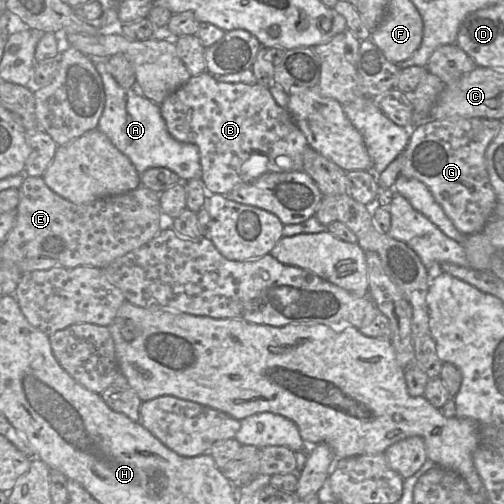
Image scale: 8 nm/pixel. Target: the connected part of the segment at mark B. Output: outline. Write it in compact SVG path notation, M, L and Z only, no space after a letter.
M204 72L192 76L160 104L168 132L179 142L198 147L202 168L201 181L208 194L228 194L235 186L254 181L265 173L303 170L303 153L308 141L287 108L280 107L269 88L260 84L225 83Z

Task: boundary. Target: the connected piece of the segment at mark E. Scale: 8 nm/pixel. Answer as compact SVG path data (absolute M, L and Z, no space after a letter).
M27 176L19 190L16 221L3 243L1 262L14 264L22 274L53 267L91 266L106 268L111 262L151 241L161 230L159 193L141 185L126 193L75 204L53 192L43 177Z

